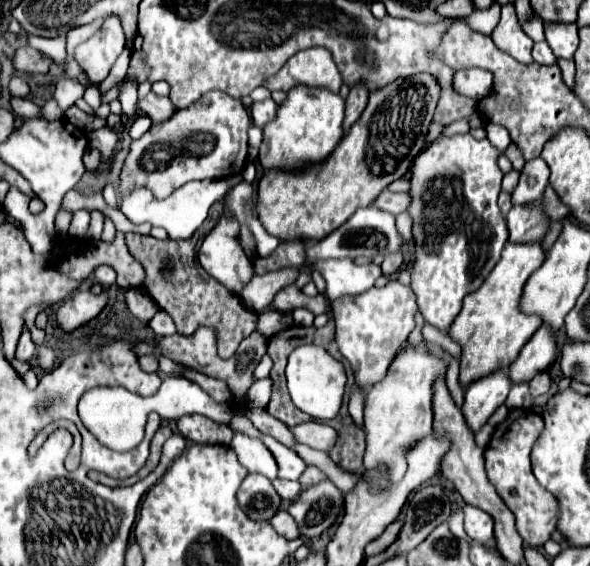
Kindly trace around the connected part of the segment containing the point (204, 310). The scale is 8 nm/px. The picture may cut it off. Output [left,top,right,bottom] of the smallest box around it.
[125,231,257,359]

